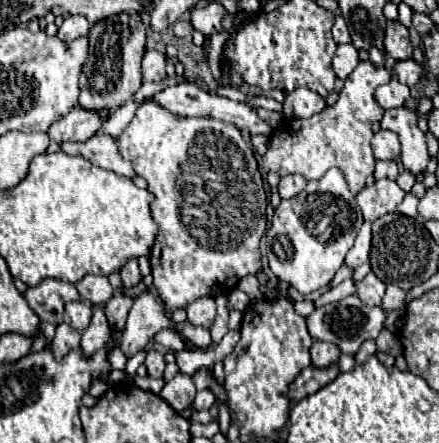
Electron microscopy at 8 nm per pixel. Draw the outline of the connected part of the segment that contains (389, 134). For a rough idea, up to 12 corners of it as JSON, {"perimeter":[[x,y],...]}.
{"perimeter":[[381,129],[373,135],[375,159],[399,159],[399,137]]}

